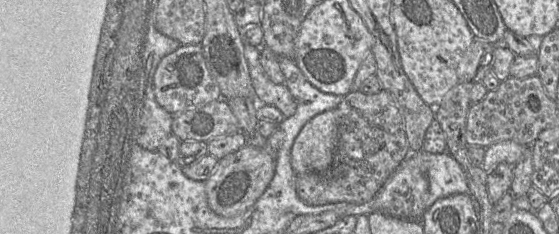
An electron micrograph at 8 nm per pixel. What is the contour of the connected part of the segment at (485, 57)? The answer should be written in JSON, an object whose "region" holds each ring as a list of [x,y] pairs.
{"region":[[[475,38],[458,65],[458,83],[482,83],[485,75],[491,72],[494,48]]]}

